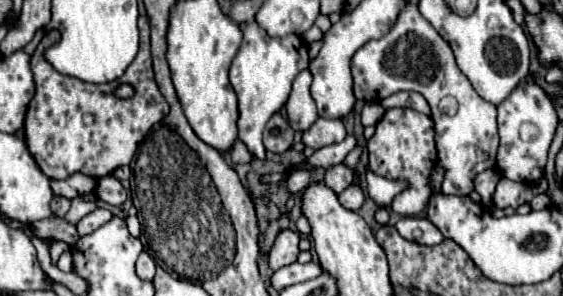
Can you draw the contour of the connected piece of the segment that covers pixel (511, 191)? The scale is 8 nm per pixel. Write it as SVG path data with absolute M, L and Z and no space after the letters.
M501 178L493 192L493 202L497 208L507 208L507 206L517 208L517 206L529 202L531 198L533 198L533 192L531 192L529 184L513 182L507 178Z

